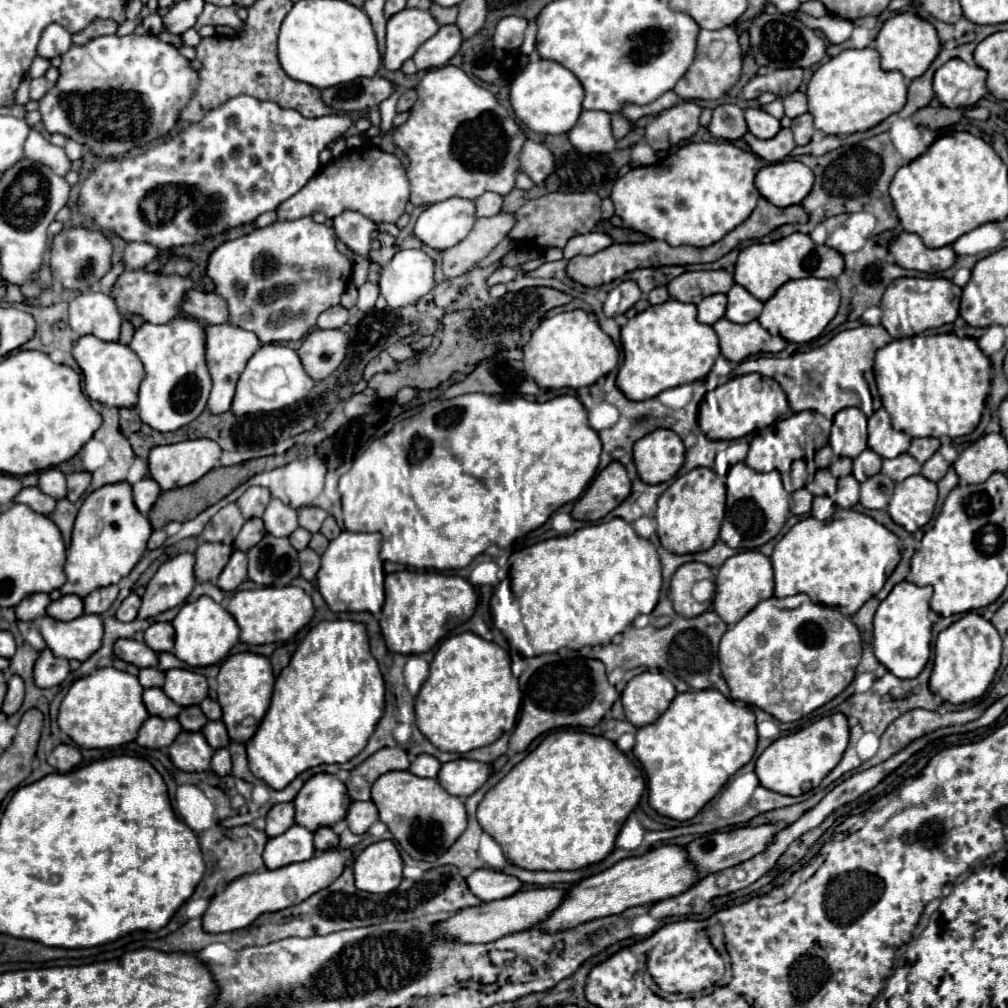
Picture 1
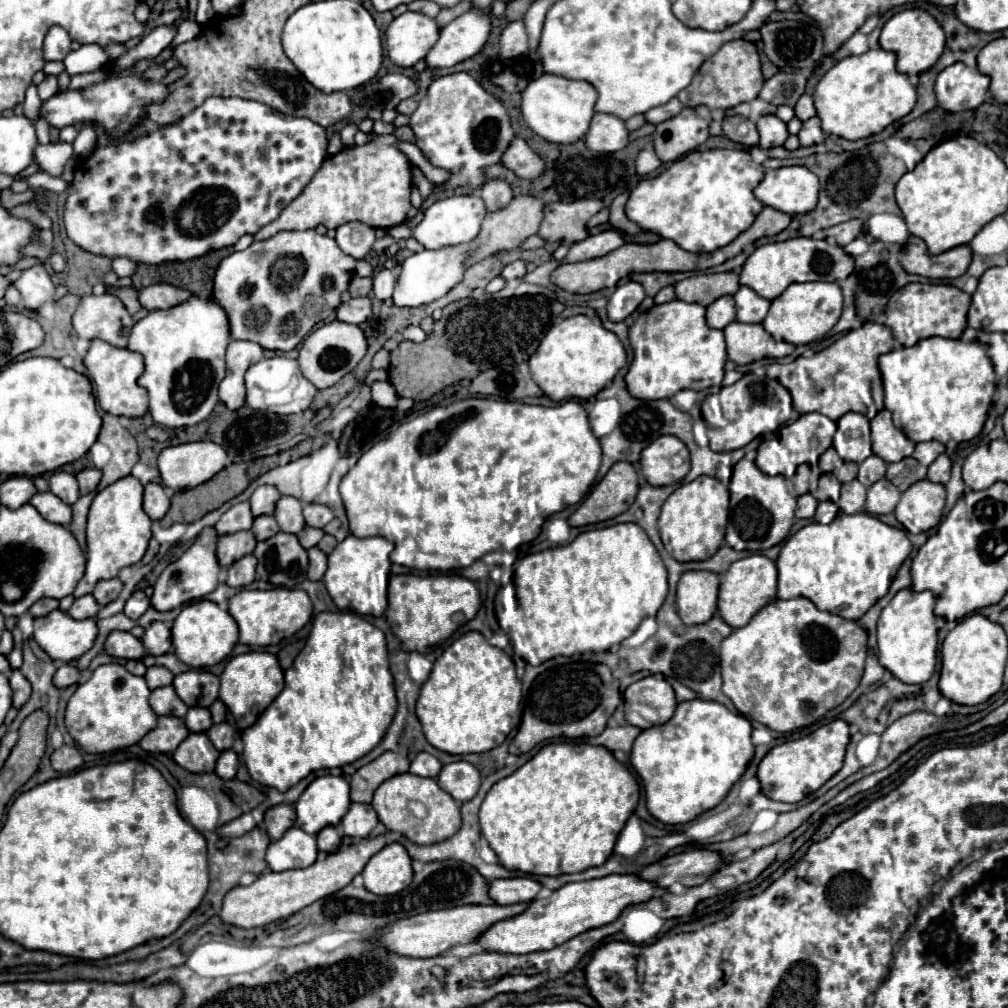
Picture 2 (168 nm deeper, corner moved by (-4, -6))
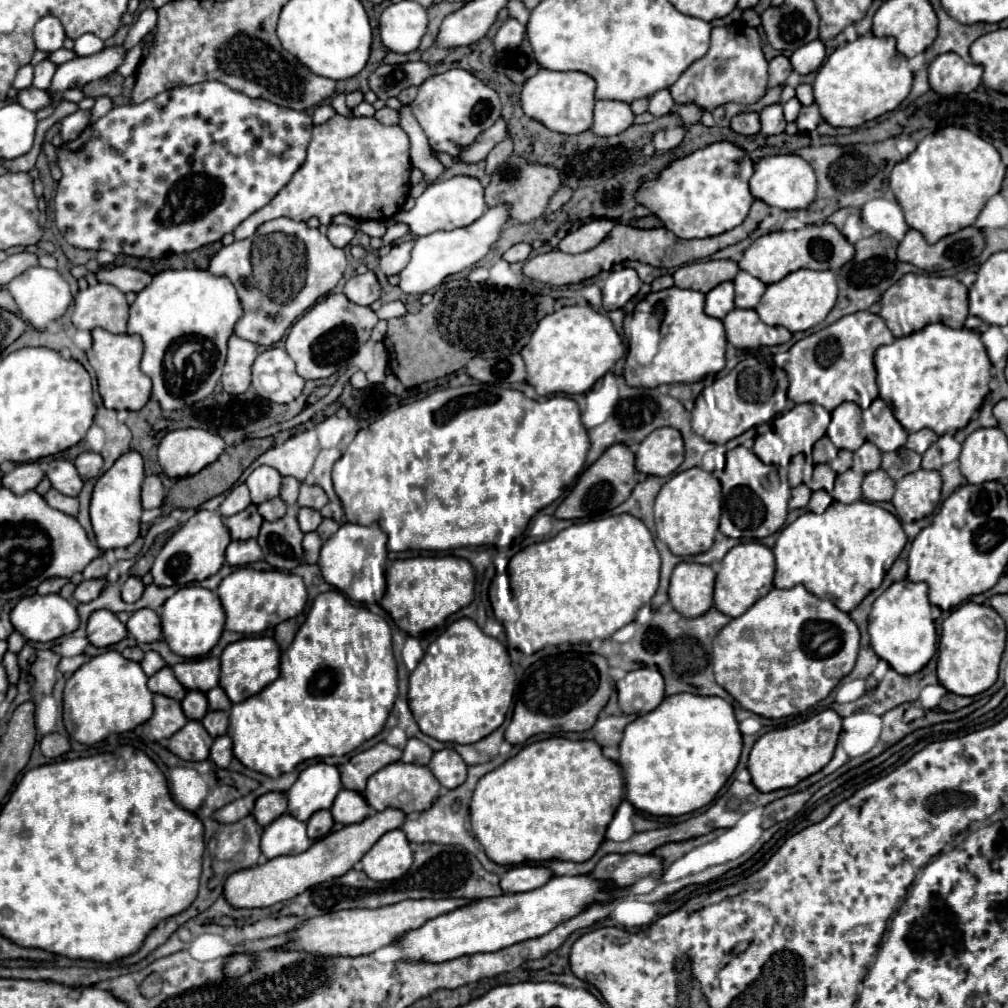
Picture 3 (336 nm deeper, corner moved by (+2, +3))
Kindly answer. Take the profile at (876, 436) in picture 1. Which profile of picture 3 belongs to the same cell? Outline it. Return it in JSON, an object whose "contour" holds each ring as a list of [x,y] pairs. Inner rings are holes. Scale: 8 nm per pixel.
{"contour":[[[876,398],[870,408],[864,410],[862,434],[882,452],[894,452],[908,440],[908,432],[902,428],[902,424],[898,424],[890,406],[882,398]]]}

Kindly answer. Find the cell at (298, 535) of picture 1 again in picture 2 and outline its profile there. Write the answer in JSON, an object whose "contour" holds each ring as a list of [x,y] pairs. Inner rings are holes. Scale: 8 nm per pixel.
{"contour":[[[306,525],[306,527],[298,533],[298,537],[300,537],[300,545],[304,545],[304,549],[310,549],[310,547],[318,545],[318,541],[322,539],[322,535],[324,535],[322,529],[308,527],[308,525]]]}

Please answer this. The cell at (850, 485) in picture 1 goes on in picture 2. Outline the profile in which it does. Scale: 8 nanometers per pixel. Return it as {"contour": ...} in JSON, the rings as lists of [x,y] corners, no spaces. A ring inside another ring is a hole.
{"contour":[[[858,479],[844,483],[838,507],[844,513],[860,513],[860,511],[864,511],[864,505],[866,505],[866,487],[860,485]]]}

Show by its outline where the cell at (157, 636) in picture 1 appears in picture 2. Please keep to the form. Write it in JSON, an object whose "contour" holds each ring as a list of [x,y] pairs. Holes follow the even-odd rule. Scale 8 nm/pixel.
{"contour":[[[152,623],[144,629],[142,635],[142,645],[146,647],[146,651],[150,655],[164,655],[172,649],[172,641],[170,641],[170,629],[166,623]]]}

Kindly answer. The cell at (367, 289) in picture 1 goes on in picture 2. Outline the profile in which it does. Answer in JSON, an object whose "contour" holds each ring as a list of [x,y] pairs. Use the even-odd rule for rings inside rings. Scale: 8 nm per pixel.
{"contour":[[[396,265],[392,269],[380,269],[374,277],[374,297],[380,301],[390,299],[394,283],[398,281],[398,275],[400,275],[400,265]]]}

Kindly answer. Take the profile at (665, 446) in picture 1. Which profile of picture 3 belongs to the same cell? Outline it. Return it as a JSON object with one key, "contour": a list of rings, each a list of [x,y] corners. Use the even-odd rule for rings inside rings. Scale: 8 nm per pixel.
{"contour":[[[656,428],[636,452],[636,470],[650,476],[672,476],[684,462],[684,442],[676,428]]]}

